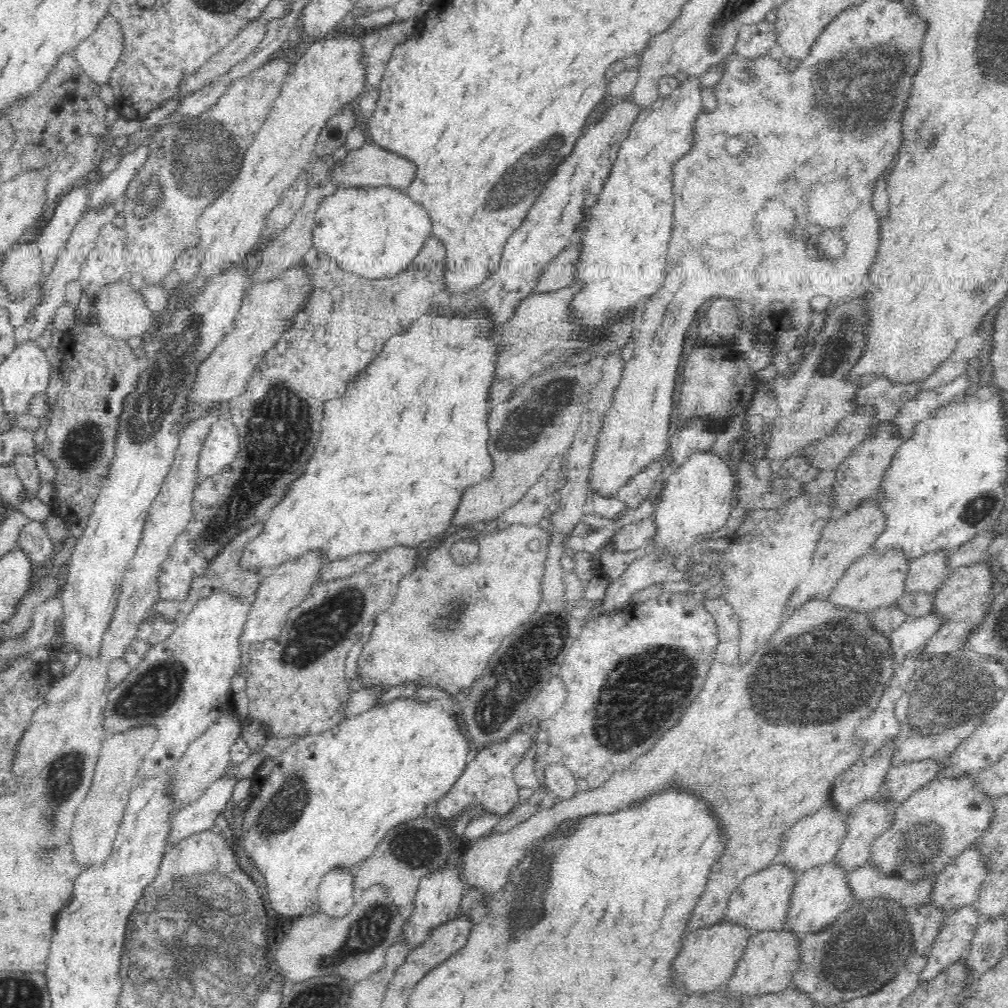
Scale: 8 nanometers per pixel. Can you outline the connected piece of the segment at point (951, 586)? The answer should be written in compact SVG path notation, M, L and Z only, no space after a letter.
M981 559L974 565L956 567L941 580L932 592L932 608L927 613L933 614L936 618L941 618L941 625L921 647L924 656L931 658L936 656L936 661L940 661L942 656L949 658L950 655L963 650L965 638L983 619L987 604L994 594L992 588L996 582L996 577L991 565Z

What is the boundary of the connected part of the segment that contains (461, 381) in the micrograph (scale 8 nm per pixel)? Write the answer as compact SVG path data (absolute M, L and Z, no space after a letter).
M449 311L439 314L427 314L417 317L406 330L392 335L382 345L376 358L346 383L344 396L338 400L326 400L324 416L320 422L320 440L304 465L302 476L287 484L288 490L284 498L274 504L262 520L261 531L248 541L241 552L242 558L238 560L240 570L249 572L273 571L275 567L284 563L293 563L306 555L306 552L317 551L325 563L336 562L340 558L348 558L354 554L364 552L383 551L395 546L418 547L421 542L434 538L437 534L448 531L452 526L450 519L454 509L460 502L462 491L474 483L487 478L490 470L490 458L486 454L486 438L488 438L487 420L485 420L490 405L487 404L487 390L493 375L496 361L495 343L487 339L489 319L484 317L485 312L478 312L472 318L454 318Z

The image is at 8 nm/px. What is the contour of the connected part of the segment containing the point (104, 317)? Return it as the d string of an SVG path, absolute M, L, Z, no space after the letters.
M122 282L107 284L95 292L100 301L95 309L96 326L113 339L138 337L154 323L153 312L146 307L141 292Z

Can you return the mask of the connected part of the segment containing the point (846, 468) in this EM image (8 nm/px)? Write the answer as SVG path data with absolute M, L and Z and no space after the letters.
M876 423L875 427L876 434L874 435L878 435L878 438L872 440L872 446L868 444L868 439L865 439L862 442L864 446L855 447L835 468L836 474L834 474L834 482L832 482L830 486L832 494L832 504L830 504L830 507L832 512L834 512L834 516L858 508L858 504L860 504L862 500L867 499L866 496L878 492L884 471L888 468L898 447L902 444L902 441L904 441L902 437L895 436L894 429L890 429L888 426L881 426Z

